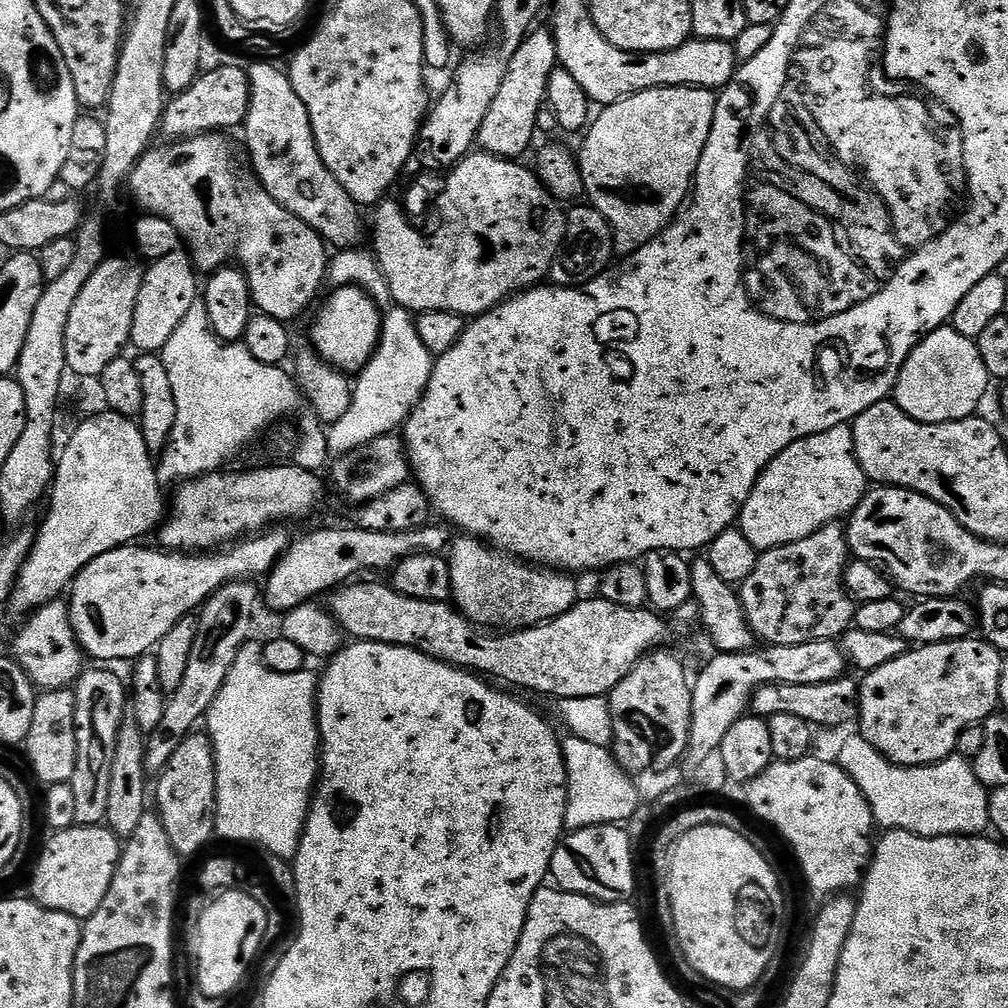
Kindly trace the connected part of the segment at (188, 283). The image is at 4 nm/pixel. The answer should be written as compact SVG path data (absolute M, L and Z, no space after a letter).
M177 250L162 258L151 261L144 272L142 290L138 290L138 302L134 306L134 322L132 323L131 347L137 348L140 354L163 353L166 342L170 342L170 334L178 330L178 322L186 318L190 306L198 298L197 269L191 255L187 251Z

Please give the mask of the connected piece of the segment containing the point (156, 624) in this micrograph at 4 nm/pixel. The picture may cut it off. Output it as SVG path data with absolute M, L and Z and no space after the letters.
M268 530L207 554L183 554L168 550L155 552L152 548L140 548L144 546L125 546L98 554L94 562L76 575L66 596L70 626L81 652L91 659L93 656L96 660L129 662L149 655L180 620L191 617L222 586L233 584L235 580L252 582L257 579L255 576L267 577L290 543L290 536L276 531L280 530Z

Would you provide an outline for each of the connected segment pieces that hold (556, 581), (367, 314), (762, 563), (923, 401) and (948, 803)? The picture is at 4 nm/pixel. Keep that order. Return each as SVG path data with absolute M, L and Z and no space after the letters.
M460 534L457 537L451 541L446 556L452 583L450 600L467 620L501 620L505 629L519 630L553 620L578 603L576 584L572 581L575 579L571 575L559 570L545 570L506 552L493 550L475 536Z
M339 285L319 310L310 338L311 347L329 365L343 372L359 372L368 364L380 340L382 314L359 285Z
M837 522L822 526L810 534L810 538L802 538L786 546L765 548L757 555L750 578L738 586L745 622L757 641L768 646L839 641L853 627L857 605L842 586L840 544L842 548L845 540L845 525Z
M945 326L934 330L912 347L912 353L906 358L896 379L894 399L907 416L918 422L945 424L977 415L988 392L988 383L990 377L986 362L982 362L976 340Z
M853 734L841 742L838 763L862 790L873 821L879 827L881 824L881 829L911 832L913 836L975 836L989 827L989 789L978 782L975 767L955 754L937 764L904 768L890 763L864 736Z

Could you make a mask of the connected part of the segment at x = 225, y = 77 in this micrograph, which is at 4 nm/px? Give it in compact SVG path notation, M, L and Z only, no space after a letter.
M220 64L217 68L201 71L192 85L185 92L175 93L165 103L164 115L160 117L159 135L165 141L175 142L177 140L188 140L191 136L206 136L209 134L224 134L227 128L239 129L248 117L248 107L250 106L250 82L247 71L236 64Z

